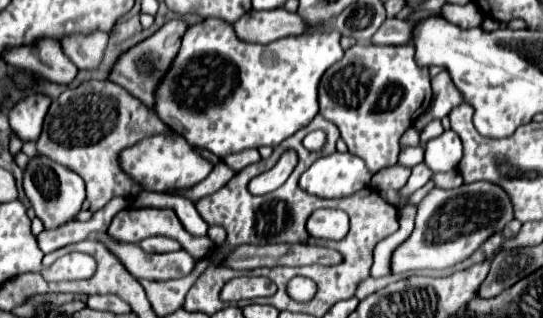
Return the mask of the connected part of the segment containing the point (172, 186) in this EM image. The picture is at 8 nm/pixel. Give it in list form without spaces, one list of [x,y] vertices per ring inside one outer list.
[[[181,135],[177,137],[145,137],[137,145],[131,145],[129,149],[123,149],[119,153],[119,165],[121,169],[137,181],[137,185],[143,185],[145,191],[157,191],[157,193],[171,193],[171,191],[183,191],[191,189],[193,185],[201,183],[213,169],[201,153],[193,145],[189,145]]]

